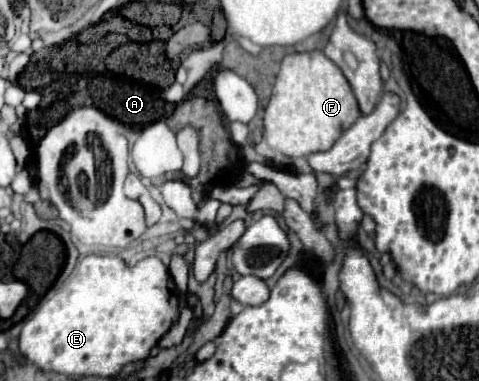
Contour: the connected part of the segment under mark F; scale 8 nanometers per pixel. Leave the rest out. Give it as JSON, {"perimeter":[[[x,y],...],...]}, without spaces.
{"perimeter":[[[321,51],[287,53],[265,109],[263,137],[271,149],[287,157],[307,157],[333,147],[339,135],[349,129],[359,115],[351,87],[331,59]]]}

